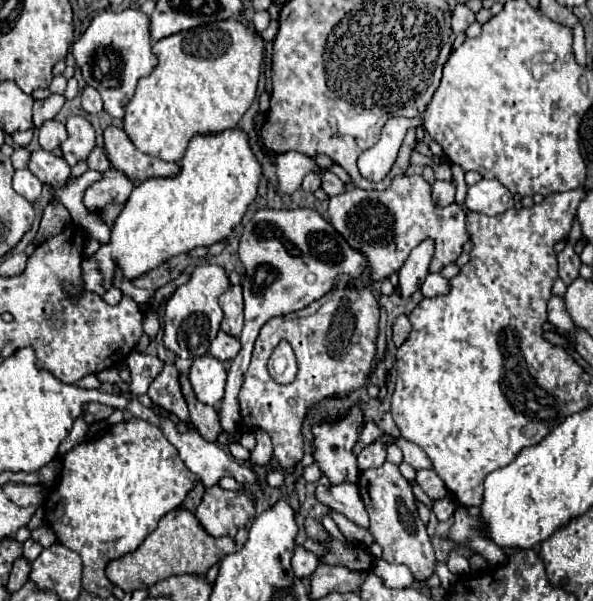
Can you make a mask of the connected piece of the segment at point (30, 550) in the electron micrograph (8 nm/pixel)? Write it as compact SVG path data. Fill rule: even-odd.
M31 538L23 544L23 556L29 558L29 560L35 560L35 558L41 554L41 550L43 550L43 546L41 546L39 542L31 540Z

